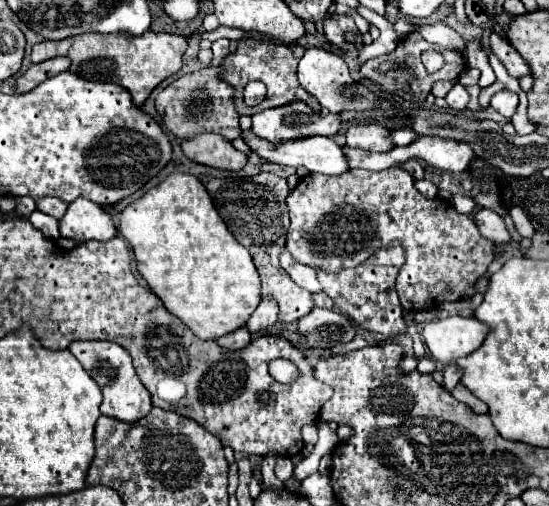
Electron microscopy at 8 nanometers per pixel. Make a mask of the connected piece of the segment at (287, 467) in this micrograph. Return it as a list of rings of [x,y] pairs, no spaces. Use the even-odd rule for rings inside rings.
[[[278,457],[274,475],[276,475],[280,481],[286,481],[286,479],[290,479],[292,471],[294,471],[294,463],[292,463],[288,457]]]

